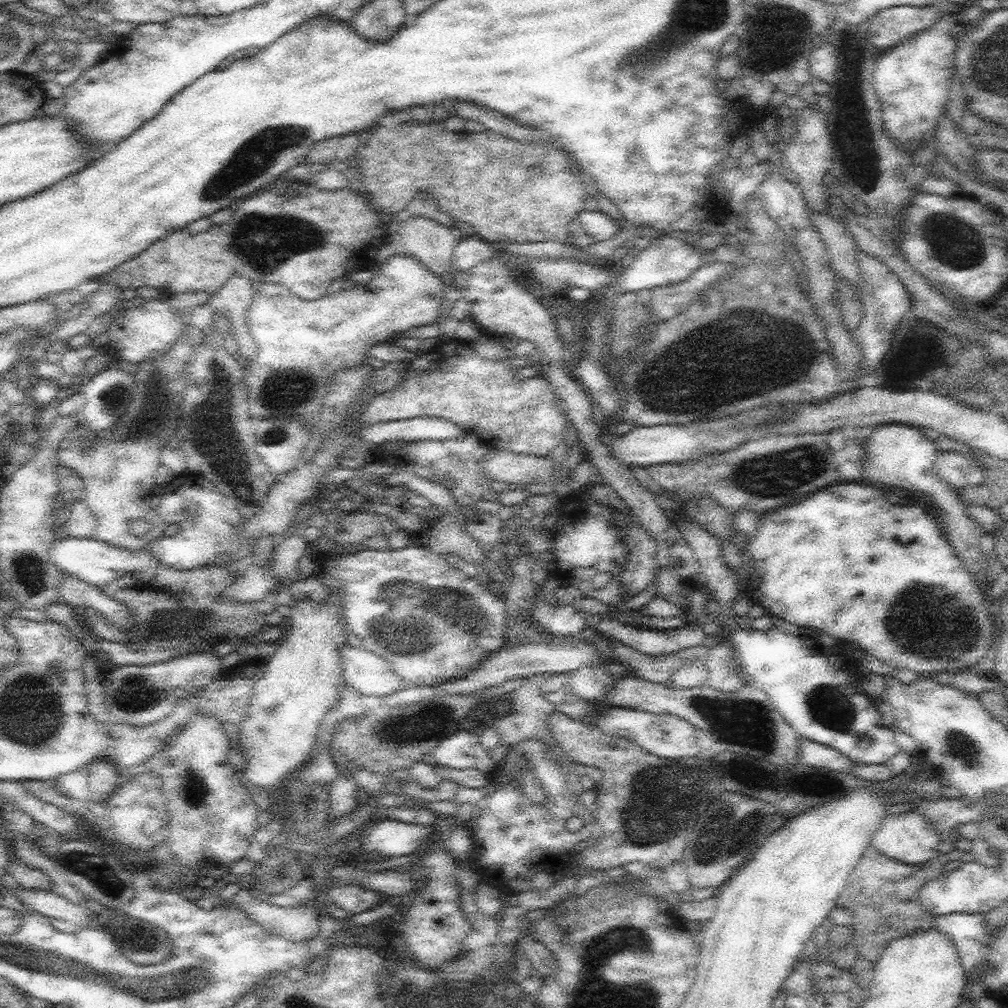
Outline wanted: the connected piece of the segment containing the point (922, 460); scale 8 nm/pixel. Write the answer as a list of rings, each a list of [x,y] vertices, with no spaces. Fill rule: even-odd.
[[[900,422],[871,428],[872,435],[864,443],[864,455],[860,458],[863,480],[906,489],[914,494],[930,495],[939,505],[939,509],[943,510],[942,522],[946,526],[947,537],[952,547],[958,551],[962,564],[975,578],[985,578],[988,561],[980,549],[980,540],[985,535],[984,529],[968,514],[966,503],[959,496],[960,490],[952,488],[938,475],[938,470],[935,468],[939,454],[938,446],[936,442],[926,438],[921,429]]]

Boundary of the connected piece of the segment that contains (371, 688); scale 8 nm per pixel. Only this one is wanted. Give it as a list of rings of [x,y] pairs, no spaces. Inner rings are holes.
[[[347,643],[346,646],[341,648],[341,661],[347,684],[358,690],[358,692],[362,692],[362,694],[384,698],[398,693],[406,686],[402,677],[394,674],[389,660],[375,652],[370,652],[364,645],[361,647],[350,647]]]

